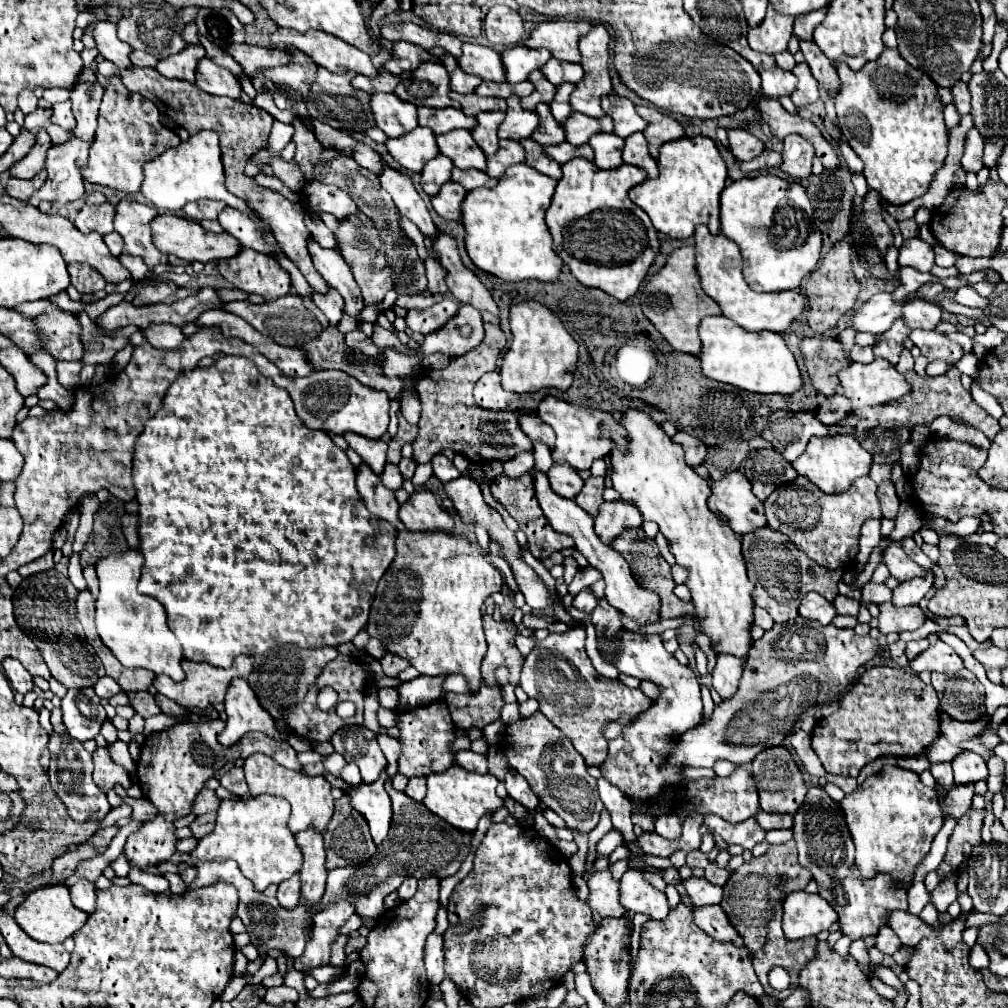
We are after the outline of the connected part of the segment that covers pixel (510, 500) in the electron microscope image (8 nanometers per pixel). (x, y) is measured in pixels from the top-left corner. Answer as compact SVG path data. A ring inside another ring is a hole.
M524 473L520 475L520 479L508 479L506 475L500 475L492 481L492 495L506 507L506 511L518 521L520 529L526 533L528 537L528 549L530 553L536 557L536 559L546 559L550 557L552 553L556 551L562 551L564 547L568 545L574 545L572 537L570 535L560 535L558 531L552 531L550 523L546 521L538 501L536 501L536 495L534 495L534 485L532 485L532 475L530 473Z

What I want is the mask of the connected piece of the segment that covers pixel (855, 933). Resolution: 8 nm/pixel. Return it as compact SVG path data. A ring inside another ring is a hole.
M804 801L794 813L794 841L798 845L798 863L812 871L818 883L818 895L826 899L838 913L840 929L850 939L862 939L876 935L876 931L886 925L888 915L894 909L908 909L906 887L892 879L892 875L876 875L872 879L862 879L854 867L854 843L848 835L848 825L844 811L838 803L822 805Z

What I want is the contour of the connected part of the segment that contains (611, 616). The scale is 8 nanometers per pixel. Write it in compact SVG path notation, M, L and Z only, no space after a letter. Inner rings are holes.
M600 599L598 601L598 607L592 611L592 623L596 627L596 635L616 635L620 629L622 629L622 623L620 623L620 617L618 617L618 611L606 603L606 599Z

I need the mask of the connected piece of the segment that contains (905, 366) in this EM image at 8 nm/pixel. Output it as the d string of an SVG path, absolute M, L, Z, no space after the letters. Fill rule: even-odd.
M908 349L902 351L900 355L900 361L896 365L896 369L910 381L912 385L912 391L908 395L904 395L902 399L898 401L892 401L888 405L880 405L876 409L878 417L880 417L880 423L896 423L896 425L904 425L904 427L914 427L916 423L932 423L936 417L940 415L948 415L952 419L962 419L964 423L980 429L990 441L996 437L996 433L1000 431L1000 425L998 421L986 411L982 409L970 395L970 391L966 391L962 387L962 381L960 381L960 371L956 367L950 367L944 375L940 377L918 377L916 371L914 371L914 357L910 355Z

